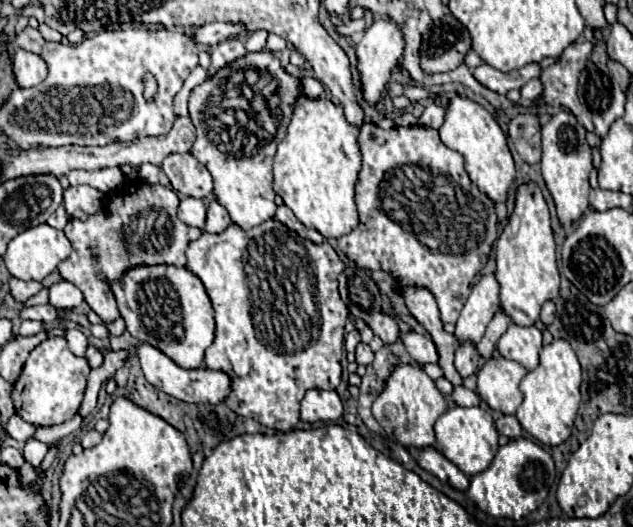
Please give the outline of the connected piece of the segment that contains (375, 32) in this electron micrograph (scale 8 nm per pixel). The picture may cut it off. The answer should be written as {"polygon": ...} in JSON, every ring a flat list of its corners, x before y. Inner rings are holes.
{"polygon":[[378,19,372,27,366,29,362,41,356,45,358,71,362,75,362,91,364,91,364,99,366,101,370,101,370,103,378,103,380,101,384,85,390,79,390,73,398,65,398,59,402,57,402,49,404,49,402,25,396,23,394,19]]}

